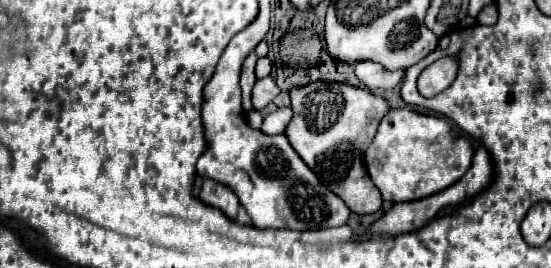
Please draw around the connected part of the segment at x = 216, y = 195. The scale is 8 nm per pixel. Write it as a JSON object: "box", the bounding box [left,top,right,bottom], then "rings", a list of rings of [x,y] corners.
{"box":[198,180,240,220],"rings":[[[204,180],[198,198],[200,198],[204,204],[222,210],[222,212],[224,212],[228,218],[232,218],[232,220],[236,218],[238,208],[240,208],[240,202],[238,202],[236,194],[234,194],[230,188],[222,186],[222,184],[216,184],[214,180]]]}

